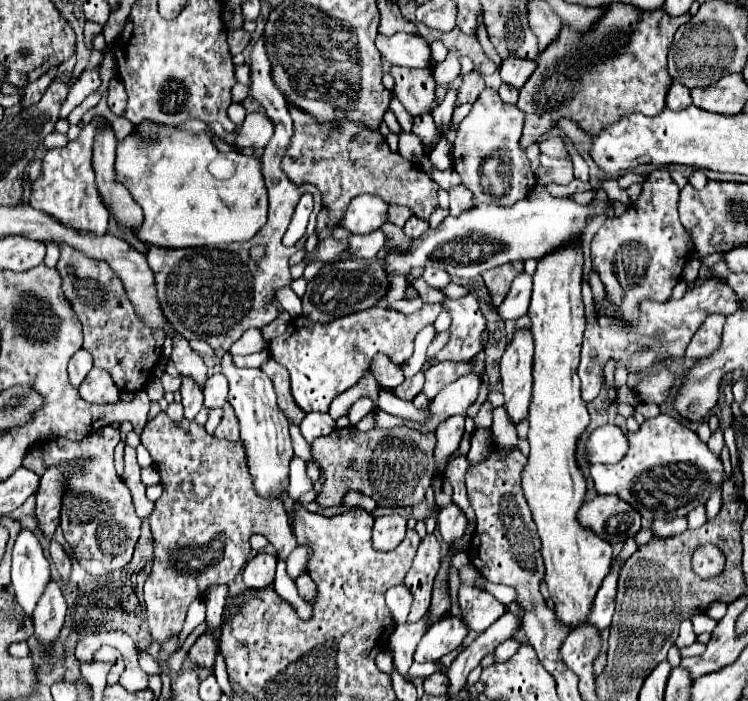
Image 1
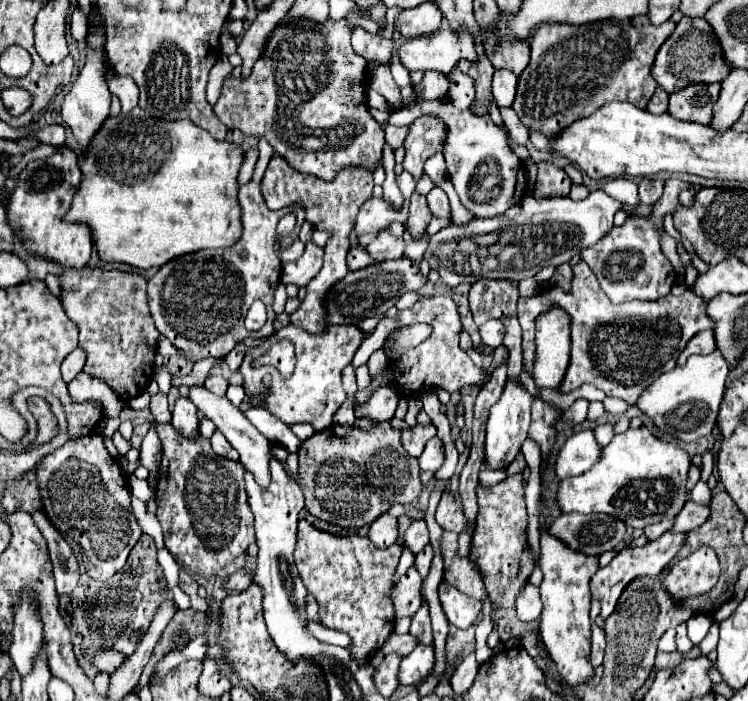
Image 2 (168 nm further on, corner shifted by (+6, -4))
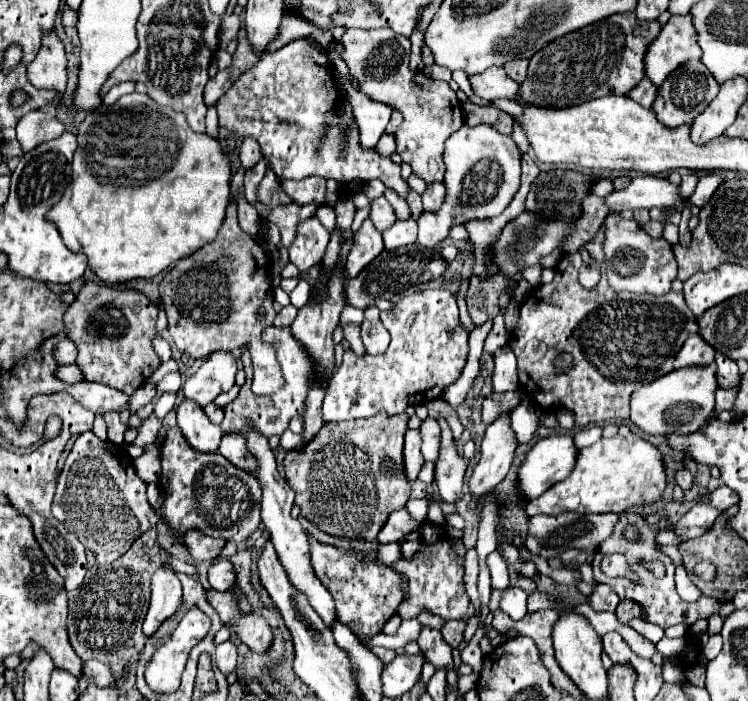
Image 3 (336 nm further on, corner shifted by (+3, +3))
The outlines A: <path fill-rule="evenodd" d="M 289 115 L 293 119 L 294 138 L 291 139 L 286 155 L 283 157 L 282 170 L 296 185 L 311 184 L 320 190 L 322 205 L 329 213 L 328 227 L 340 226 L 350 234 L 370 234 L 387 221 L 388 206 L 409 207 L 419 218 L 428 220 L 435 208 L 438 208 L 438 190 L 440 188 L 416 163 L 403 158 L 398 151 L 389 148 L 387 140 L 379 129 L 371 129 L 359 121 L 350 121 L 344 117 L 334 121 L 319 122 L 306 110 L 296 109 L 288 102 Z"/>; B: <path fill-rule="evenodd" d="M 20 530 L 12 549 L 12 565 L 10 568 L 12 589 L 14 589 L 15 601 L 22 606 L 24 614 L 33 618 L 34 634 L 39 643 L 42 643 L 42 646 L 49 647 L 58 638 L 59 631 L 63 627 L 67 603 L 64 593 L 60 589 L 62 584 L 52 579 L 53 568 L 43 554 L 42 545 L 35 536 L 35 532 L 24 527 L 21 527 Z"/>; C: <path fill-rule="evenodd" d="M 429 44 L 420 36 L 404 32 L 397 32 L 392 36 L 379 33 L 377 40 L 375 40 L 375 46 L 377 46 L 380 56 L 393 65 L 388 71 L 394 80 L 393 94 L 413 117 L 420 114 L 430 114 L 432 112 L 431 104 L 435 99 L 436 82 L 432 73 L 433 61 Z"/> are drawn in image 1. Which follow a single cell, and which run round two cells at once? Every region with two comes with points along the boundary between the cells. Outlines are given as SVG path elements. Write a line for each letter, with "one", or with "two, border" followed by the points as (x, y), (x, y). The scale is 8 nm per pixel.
A: two, border (388, 205), (376, 194), (369, 192), (360, 193), (347, 204), (346, 209), (335, 225)
B: two, border (52, 579), (42, 590), (41, 595), (36, 601), (32, 616)
C: two, border (393, 65), (406, 67), (431, 66)

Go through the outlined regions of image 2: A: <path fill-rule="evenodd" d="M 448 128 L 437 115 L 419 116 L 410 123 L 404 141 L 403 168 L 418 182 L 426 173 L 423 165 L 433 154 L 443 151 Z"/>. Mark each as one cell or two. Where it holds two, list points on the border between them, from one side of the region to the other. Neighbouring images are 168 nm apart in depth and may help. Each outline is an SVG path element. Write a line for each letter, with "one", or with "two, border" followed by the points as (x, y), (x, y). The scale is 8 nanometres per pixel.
A: one

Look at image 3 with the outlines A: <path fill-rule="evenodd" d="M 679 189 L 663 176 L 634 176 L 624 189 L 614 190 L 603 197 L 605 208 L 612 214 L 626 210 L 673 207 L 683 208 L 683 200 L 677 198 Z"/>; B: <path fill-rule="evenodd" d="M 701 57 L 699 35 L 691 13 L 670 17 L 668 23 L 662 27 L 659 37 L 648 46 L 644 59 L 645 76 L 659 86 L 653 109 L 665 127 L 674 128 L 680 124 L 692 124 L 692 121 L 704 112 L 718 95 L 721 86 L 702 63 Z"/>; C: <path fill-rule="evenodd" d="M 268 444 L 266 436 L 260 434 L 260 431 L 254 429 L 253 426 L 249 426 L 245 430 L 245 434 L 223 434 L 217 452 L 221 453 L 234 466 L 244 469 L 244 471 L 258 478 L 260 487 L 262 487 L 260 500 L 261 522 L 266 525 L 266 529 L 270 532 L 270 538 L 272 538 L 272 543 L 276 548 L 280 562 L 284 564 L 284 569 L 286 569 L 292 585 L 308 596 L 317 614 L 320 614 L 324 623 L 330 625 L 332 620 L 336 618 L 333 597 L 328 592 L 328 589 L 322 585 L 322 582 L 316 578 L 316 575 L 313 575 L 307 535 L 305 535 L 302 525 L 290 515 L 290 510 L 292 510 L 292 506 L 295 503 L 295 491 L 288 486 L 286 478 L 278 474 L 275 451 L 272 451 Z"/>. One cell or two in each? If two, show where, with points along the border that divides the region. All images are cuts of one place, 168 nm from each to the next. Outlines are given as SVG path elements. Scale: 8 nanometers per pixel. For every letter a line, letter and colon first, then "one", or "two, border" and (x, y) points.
A: one
B: two, border (700, 60), (690, 59), (684, 62), (659, 86)
C: two, border (245, 434), (244, 441), (247, 451), (256, 461), (255, 474)

